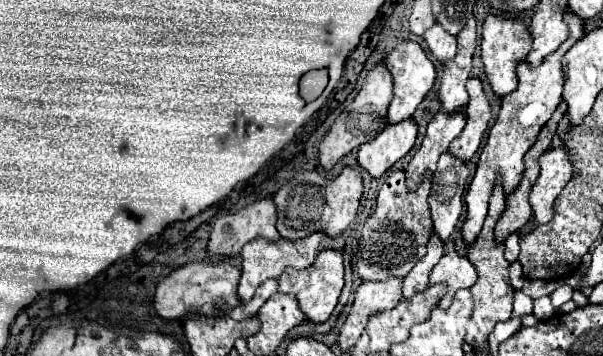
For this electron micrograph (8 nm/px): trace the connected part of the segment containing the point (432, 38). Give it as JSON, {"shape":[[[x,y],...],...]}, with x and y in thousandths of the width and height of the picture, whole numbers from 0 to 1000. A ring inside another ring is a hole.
{"shape":[[[721,65],[718,76],[711,76],[701,98],[711,143],[735,177],[741,177],[755,143],[758,143],[758,104],[748,98],[745,87],[738,87],[728,65]]]}

